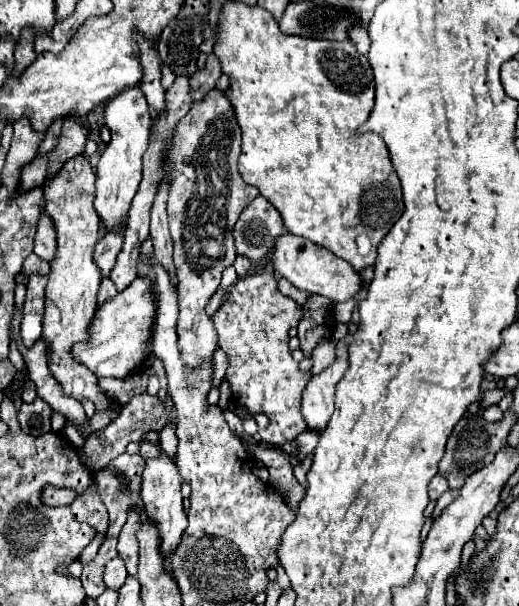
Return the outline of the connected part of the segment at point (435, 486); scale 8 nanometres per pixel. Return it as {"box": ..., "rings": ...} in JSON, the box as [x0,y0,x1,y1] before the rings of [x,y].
{"box":[429,474,449,500],"rings":[[[437,474],[437,476],[431,480],[431,484],[429,484],[429,498],[431,498],[431,500],[437,500],[447,488],[449,488],[449,486],[447,486],[445,476],[443,476],[443,474]]]}

